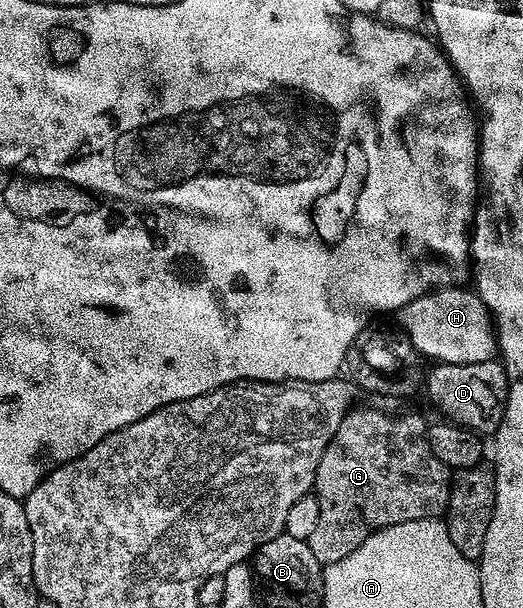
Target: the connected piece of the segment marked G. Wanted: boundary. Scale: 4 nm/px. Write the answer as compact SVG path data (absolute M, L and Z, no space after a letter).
M359 406L343 416L337 434L327 444L319 460L313 481L312 493L319 500L319 525L307 541L315 560L319 560L322 567L335 564L335 560L343 560L343 556L351 556L351 552L355 552L355 548L359 548L359 544L363 544L374 530L403 524L407 520L441 518L449 504L451 471L441 463L439 456L435 456L435 452L431 452L431 444L426 437L427 422L417 414Z

